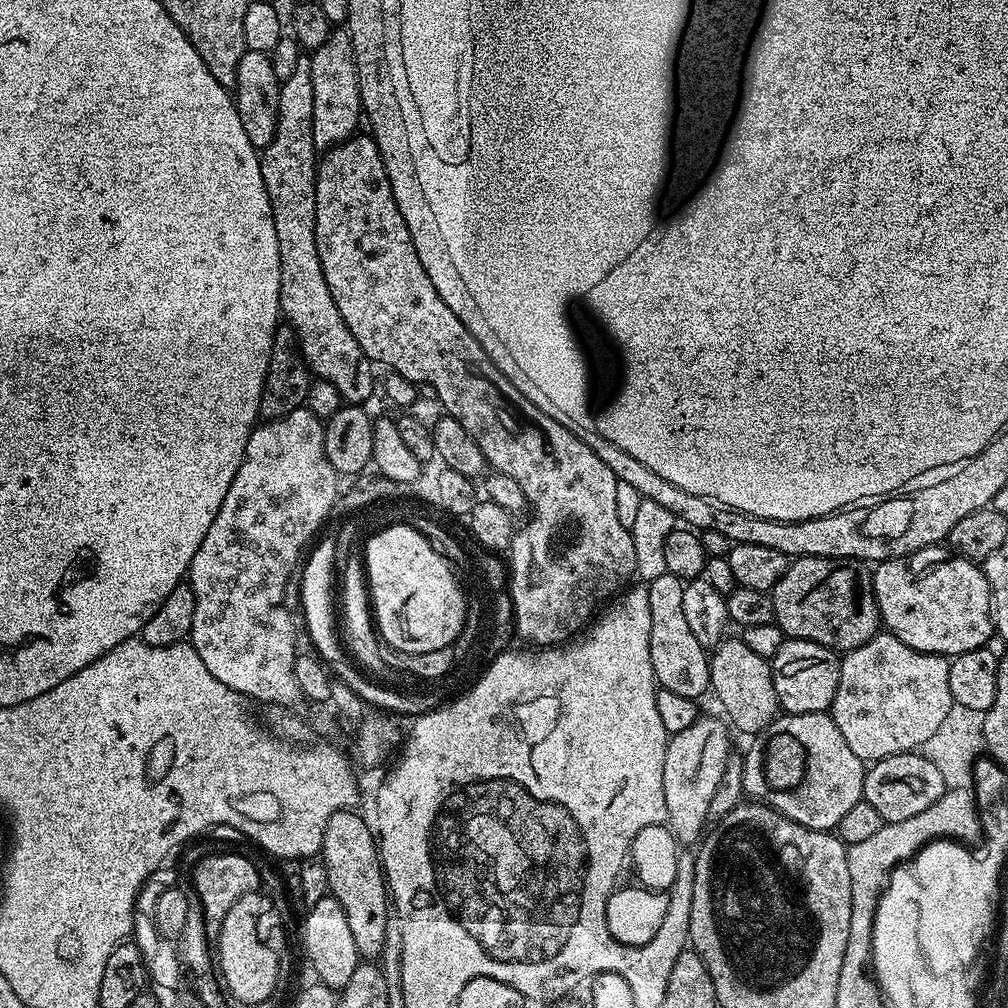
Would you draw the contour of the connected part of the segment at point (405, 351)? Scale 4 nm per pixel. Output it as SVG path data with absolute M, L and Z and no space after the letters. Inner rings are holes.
M357 134L336 145L335 148L327 149L316 169L316 245L318 246L318 258L322 262L322 274L326 278L326 286L330 286L330 298L334 298L334 306L338 306L338 314L342 314L342 322L346 322L346 326L350 326L350 334L354 334L354 338L358 338L358 346L362 346L362 350L369 360L373 362L381 360L382 363L389 364L392 367L389 369L395 375L412 381L413 385L429 384L436 391L436 396L440 399L441 406L444 407L441 409L458 422L462 422L462 426L466 426L470 438L474 438L474 442L478 442L485 461L495 471L510 474L510 478L514 478L514 482L518 482L518 486L522 488L522 494L530 512L532 508L532 517L521 528L519 525L513 531L512 543L506 549L506 560L510 565L510 595L514 632L515 635L517 632L522 639L529 640L532 643L529 645L532 646L559 646L569 638L575 637L589 623L588 615L592 611L595 613L605 603L603 600L607 596L615 597L633 579L634 542L631 541L629 529L624 528L622 522L618 522L618 510L614 510L614 490L618 483L616 475L586 446L586 442L573 429L557 419L555 415L545 411L519 383L511 384L500 373L499 366L488 357L487 350L476 341L479 339L473 332L466 330L466 326L460 321L458 314L454 314L454 310L450 310L450 306L446 306L446 302L442 302L438 290L434 290L434 282L430 282L430 274L426 274L426 270L418 258L418 250L414 250L414 242L410 238L406 218L402 218L402 214L398 210L398 202L394 198L394 190L384 165L385 153L379 143L371 135L368 136Z

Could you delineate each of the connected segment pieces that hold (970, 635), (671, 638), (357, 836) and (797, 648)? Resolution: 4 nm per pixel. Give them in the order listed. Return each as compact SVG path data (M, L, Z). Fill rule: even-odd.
M933 546L913 552L911 556L881 560L871 569L870 575L883 627L914 650L951 658L985 647L988 639L993 639L992 603L983 567L955 554L949 555L949 560L940 560L938 549Z
M664 572L658 578L654 578L647 583L648 593L650 594L650 666L656 675L657 685L661 689L673 694L680 694L683 698L699 701L699 696L703 692L709 691L712 675L708 669L710 659L709 653L694 638L694 633L686 623L685 613L682 611L682 592L685 581L671 576L669 572Z
M359 811L336 812L326 822L322 859L328 875L328 890L342 906L350 922L350 932L361 957L376 958L386 942L386 922L390 918L390 893L378 855L374 828L359 816Z
M785 639L778 654L770 661L777 705L785 713L828 712L834 702L834 694L838 690L840 661L841 657L837 653L826 646L818 646L818 642Z

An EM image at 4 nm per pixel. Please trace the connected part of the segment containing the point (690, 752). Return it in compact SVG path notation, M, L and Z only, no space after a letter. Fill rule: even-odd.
M706 714L701 715L680 733L672 734L666 746L662 790L666 794L667 827L680 846L695 845L705 835L704 824L709 823L710 798L722 780L722 770L726 768L726 758L730 754L730 728L723 719L720 720Z

